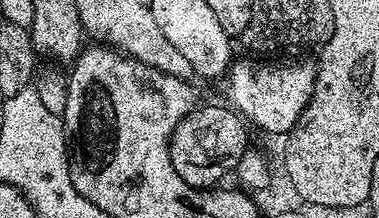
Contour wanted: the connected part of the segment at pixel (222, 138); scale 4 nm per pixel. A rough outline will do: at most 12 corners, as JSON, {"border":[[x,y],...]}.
{"border":[[194,107],[169,138],[175,174],[209,190],[250,151],[246,121]]}

